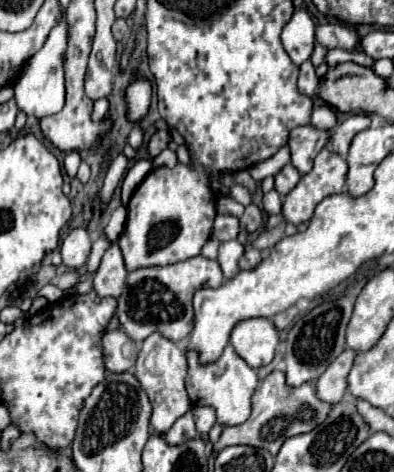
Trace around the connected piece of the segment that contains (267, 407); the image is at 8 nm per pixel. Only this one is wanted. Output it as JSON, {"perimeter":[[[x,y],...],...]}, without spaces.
{"perimeter":[[[274,370],[264,380],[258,382],[258,386],[252,394],[252,414],[250,414],[250,418],[244,424],[238,424],[238,426],[224,426],[218,442],[212,444],[212,450],[220,452],[226,446],[248,444],[248,446],[254,446],[254,448],[264,448],[272,456],[276,456],[286,438],[316,428],[320,422],[324,422],[324,418],[328,416],[328,410],[330,410],[330,404],[320,402],[316,398],[316,392],[314,392],[312,384],[302,384],[298,388],[288,388],[286,382],[284,382],[284,372]]]}

